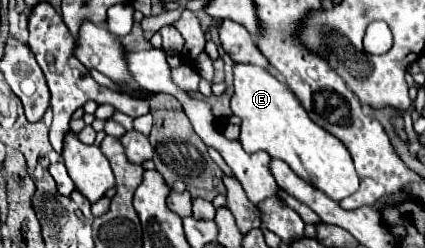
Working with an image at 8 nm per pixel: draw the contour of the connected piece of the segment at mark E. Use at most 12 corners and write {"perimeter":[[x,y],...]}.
{"perimeter":[[235,64],[245,152],[287,162],[335,202],[357,192],[349,150],[285,82]]}

